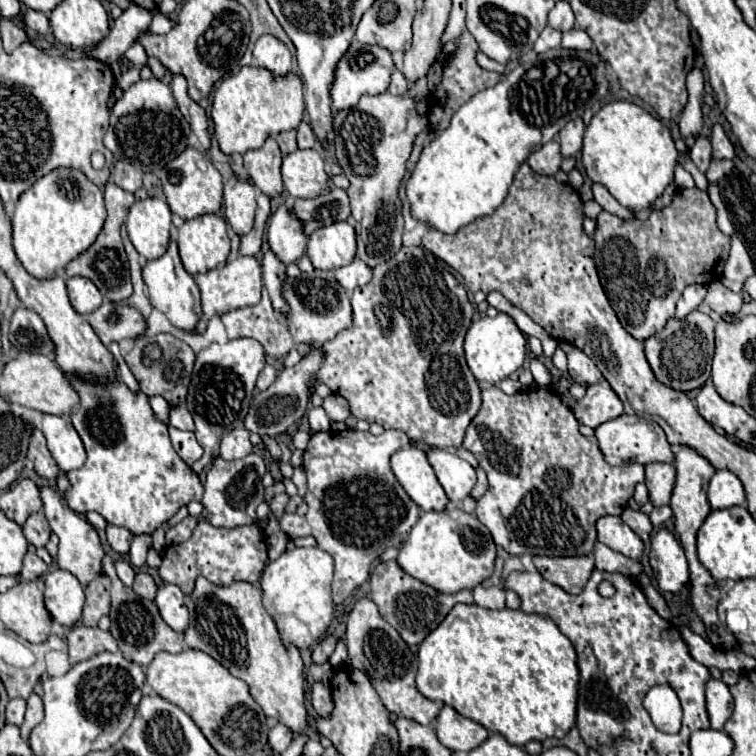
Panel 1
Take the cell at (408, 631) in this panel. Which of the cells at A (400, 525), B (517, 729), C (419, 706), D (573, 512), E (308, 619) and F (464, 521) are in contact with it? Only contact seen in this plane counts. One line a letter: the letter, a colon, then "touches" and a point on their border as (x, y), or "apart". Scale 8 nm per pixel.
A: touches (371, 569)
B: touches (442, 620)
C: touches (388, 622)
D: apart
E: apart
F: touches (429, 584)

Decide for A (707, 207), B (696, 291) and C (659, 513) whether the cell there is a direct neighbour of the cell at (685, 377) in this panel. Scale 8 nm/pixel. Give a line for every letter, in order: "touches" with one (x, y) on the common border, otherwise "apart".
A: touches (658, 331)
B: touches (684, 317)
C: apart

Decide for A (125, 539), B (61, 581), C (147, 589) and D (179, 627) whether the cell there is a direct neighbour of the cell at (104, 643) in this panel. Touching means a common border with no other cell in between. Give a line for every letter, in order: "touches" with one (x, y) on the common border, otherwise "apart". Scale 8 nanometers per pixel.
A: apart
B: touches (73, 625)
C: apart
D: apart

